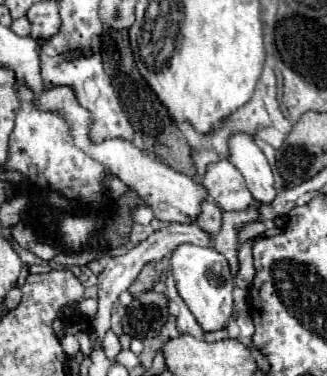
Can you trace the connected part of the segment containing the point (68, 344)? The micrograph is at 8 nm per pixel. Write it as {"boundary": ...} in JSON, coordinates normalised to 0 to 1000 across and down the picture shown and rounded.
{"boundary":[[[199,888],[199,894],[187,899],[187,915],[193,915],[193,931],[199,931],[199,941],[205,941],[211,952],[223,952],[223,947],[242,936],[242,904],[235,904],[235,894],[223,894],[223,888]]]}

